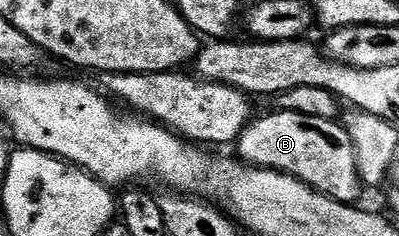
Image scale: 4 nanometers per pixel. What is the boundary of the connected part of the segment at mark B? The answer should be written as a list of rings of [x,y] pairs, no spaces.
[[[274,110],[271,116],[251,119],[236,141],[237,148],[237,155],[245,163],[253,164],[255,168],[270,168],[273,172],[287,172],[341,204],[353,205],[357,201],[354,199],[364,192],[358,177],[354,143],[338,120]]]

